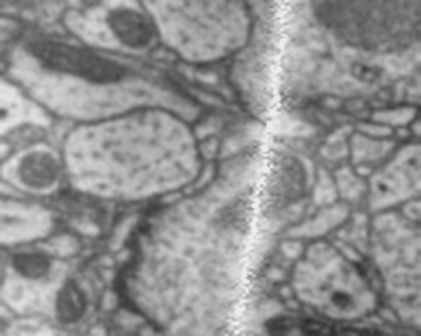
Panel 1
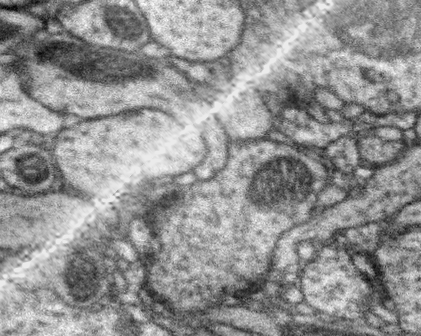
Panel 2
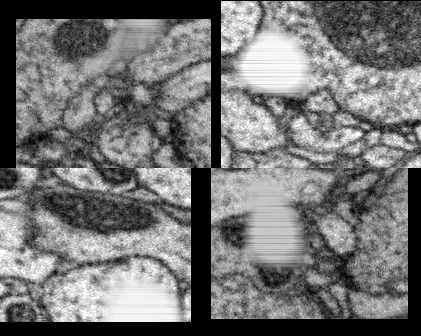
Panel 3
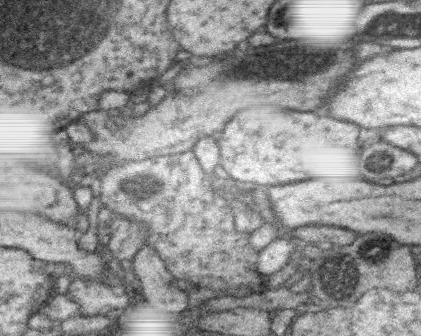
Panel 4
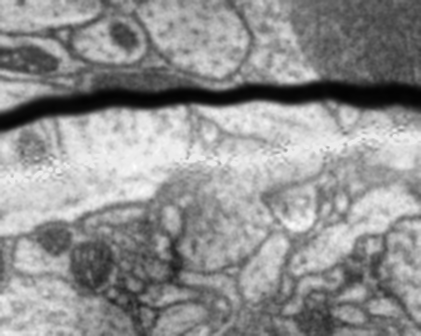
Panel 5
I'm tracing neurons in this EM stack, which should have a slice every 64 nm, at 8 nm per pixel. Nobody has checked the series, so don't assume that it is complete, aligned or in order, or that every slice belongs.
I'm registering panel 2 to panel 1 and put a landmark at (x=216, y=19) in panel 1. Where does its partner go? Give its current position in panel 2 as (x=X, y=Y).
(x=209, y=16)

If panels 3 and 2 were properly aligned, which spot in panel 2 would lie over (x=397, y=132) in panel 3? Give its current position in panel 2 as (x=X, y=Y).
(x=395, y=124)

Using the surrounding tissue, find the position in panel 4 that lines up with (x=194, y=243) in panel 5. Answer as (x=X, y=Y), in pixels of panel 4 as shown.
(x=231, y=263)

